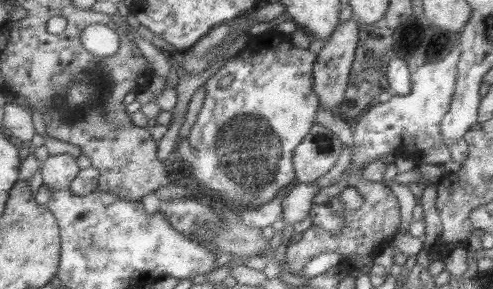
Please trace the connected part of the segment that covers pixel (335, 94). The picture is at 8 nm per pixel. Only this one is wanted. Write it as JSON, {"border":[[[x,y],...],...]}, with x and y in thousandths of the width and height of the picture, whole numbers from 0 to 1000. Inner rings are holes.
{"border":[[[722,55],[684,87],[675,118],[661,138],[657,159],[639,204],[635,270],[635,315],[643,325],[651,356],[651,374],[671,381],[680,363],[690,363],[698,349],[700,318],[706,298],[706,270],[712,249],[716,208],[720,208],[720,173],[728,145],[728,87]]]}

